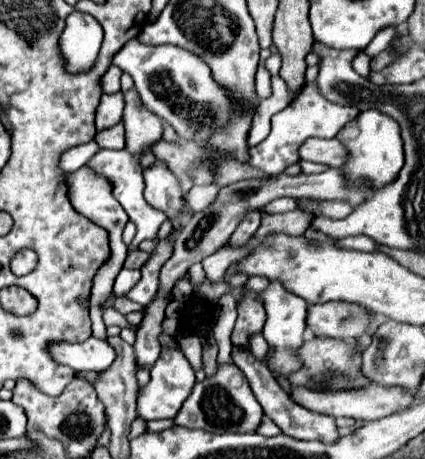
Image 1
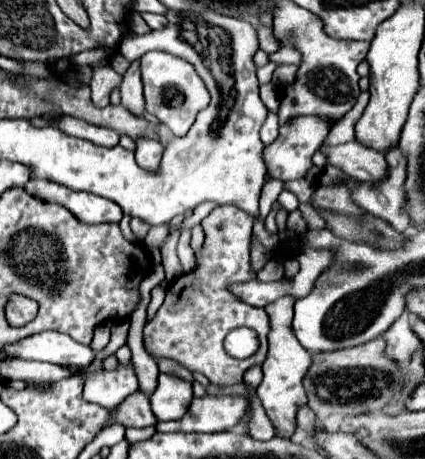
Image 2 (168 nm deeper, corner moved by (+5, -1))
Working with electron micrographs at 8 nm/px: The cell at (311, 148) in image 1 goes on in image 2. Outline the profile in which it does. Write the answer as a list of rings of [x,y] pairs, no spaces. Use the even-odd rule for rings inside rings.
[[[358,141],[342,145],[322,145],[320,153],[326,155],[326,165],[338,167],[352,179],[378,181],[386,175],[386,159],[382,153],[364,147]]]

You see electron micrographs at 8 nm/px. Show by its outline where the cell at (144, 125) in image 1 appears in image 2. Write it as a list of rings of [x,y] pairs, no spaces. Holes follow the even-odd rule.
[[[134,61],[130,65],[130,69],[126,71],[122,85],[120,85],[120,99],[122,105],[136,117],[144,117],[144,95],[142,95],[142,81],[140,81],[140,67],[138,61]]]

